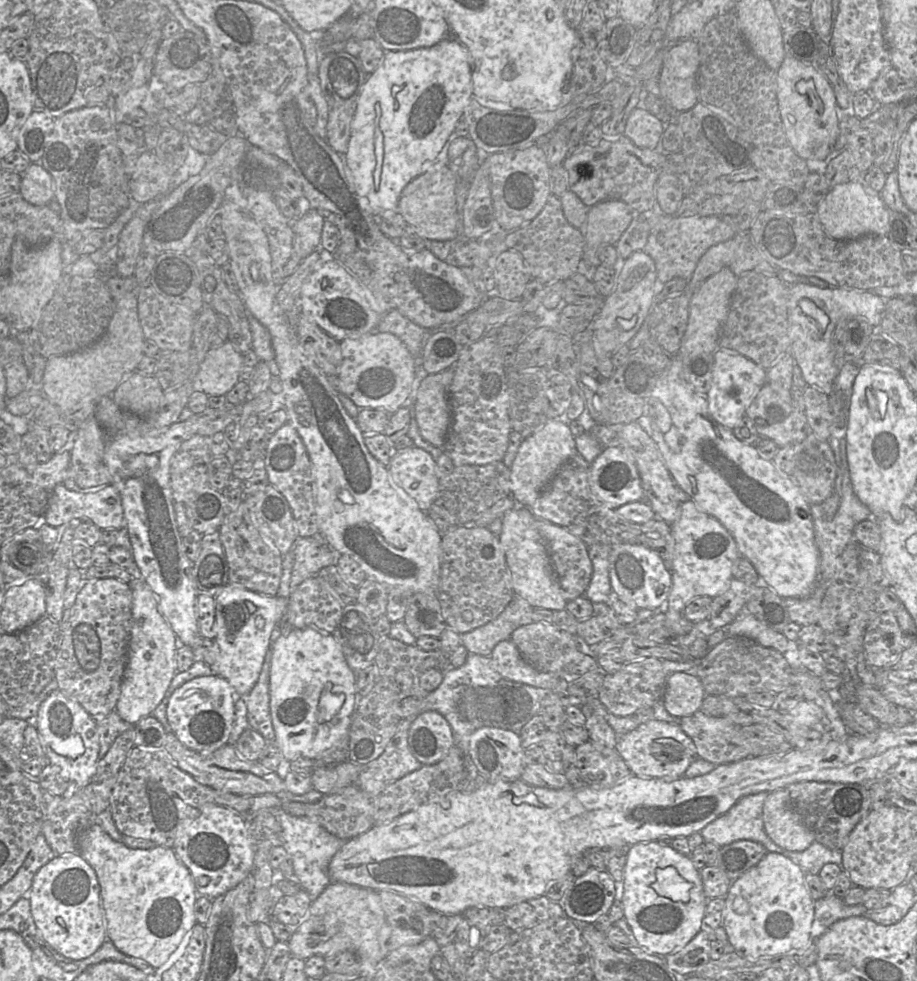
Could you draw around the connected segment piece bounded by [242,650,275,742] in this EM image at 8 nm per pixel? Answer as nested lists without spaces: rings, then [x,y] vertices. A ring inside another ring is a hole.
[[[271,650],[266,654],[254,687],[249,693],[242,696],[247,706],[249,726],[259,732],[268,742],[275,740],[270,713],[270,662]]]

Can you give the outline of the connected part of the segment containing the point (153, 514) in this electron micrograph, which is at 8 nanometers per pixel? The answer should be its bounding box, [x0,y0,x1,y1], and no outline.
[103,407,238,648]

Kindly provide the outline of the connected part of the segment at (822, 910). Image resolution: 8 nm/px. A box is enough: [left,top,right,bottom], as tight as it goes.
[810,891,867,939]

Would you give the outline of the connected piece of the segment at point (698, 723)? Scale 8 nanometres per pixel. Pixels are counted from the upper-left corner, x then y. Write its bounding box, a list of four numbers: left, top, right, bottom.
[679,709,751,765]

